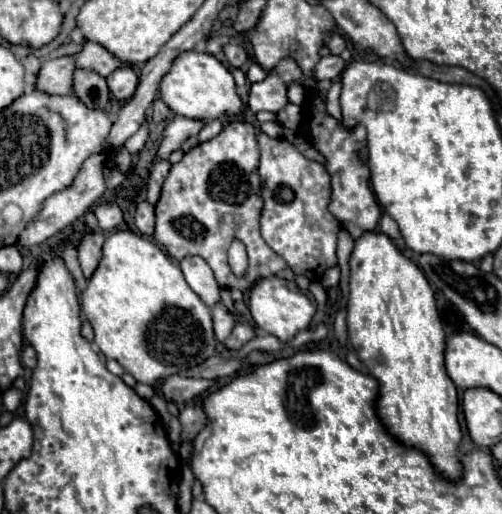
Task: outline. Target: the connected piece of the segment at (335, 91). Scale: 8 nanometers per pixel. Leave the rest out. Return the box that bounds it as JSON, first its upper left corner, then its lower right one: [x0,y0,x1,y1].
[327,79,341,119]

